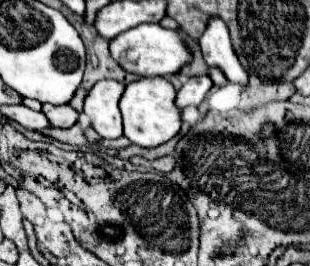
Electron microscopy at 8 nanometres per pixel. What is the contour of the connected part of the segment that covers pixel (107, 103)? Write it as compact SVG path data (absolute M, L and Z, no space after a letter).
M99 80L85 98L83 112L93 120L93 128L103 138L123 136L119 98L125 92L125 84L117 80Z

